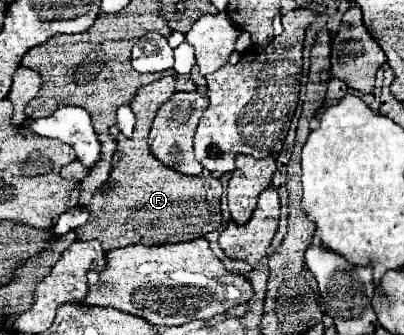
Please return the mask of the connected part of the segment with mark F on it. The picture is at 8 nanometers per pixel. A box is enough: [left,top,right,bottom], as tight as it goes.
[75,75,221,251]

